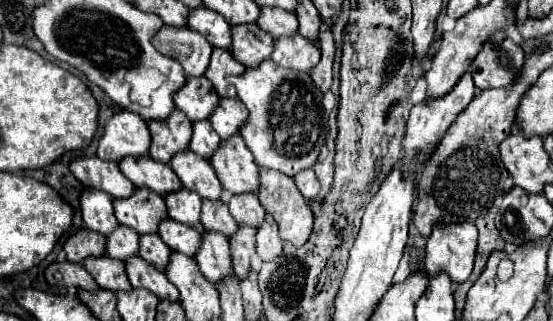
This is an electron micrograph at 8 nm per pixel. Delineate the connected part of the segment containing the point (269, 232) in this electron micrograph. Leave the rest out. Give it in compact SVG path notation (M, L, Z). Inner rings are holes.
M269 213L265 215L263 225L257 229L255 239L257 239L257 243L255 243L257 255L263 261L271 261L271 259L279 257L279 253L283 253L283 243L281 243L277 225L275 225L275 221L273 221L273 217Z

